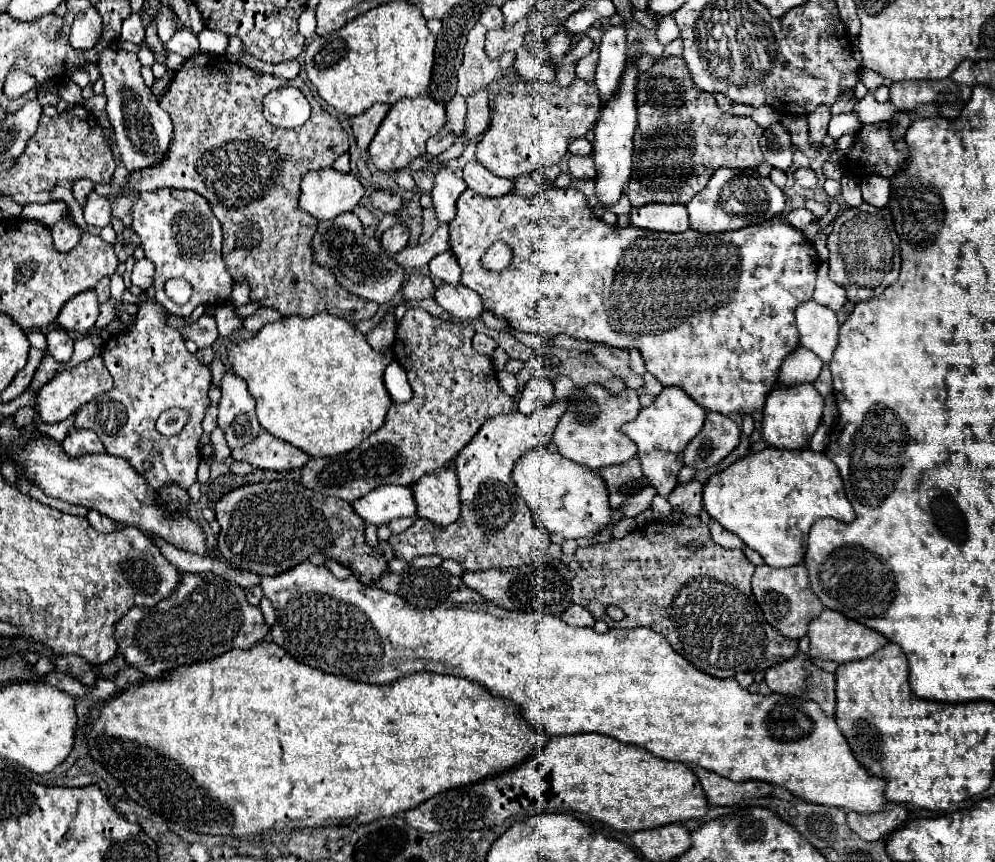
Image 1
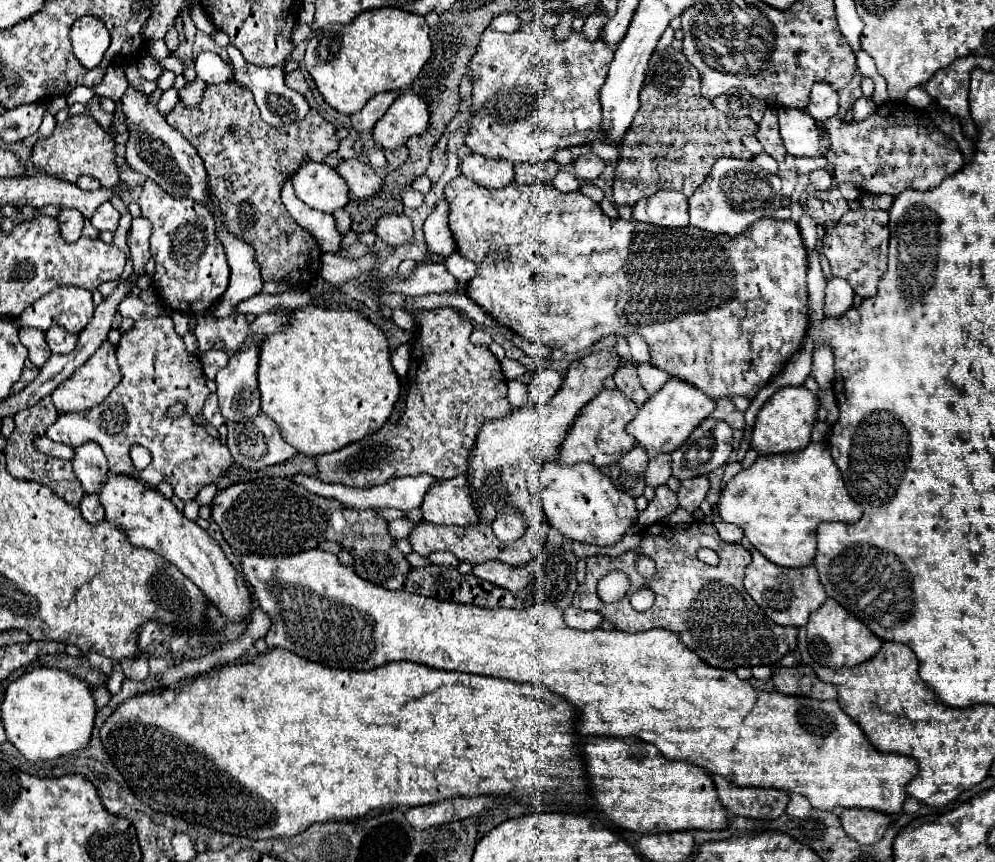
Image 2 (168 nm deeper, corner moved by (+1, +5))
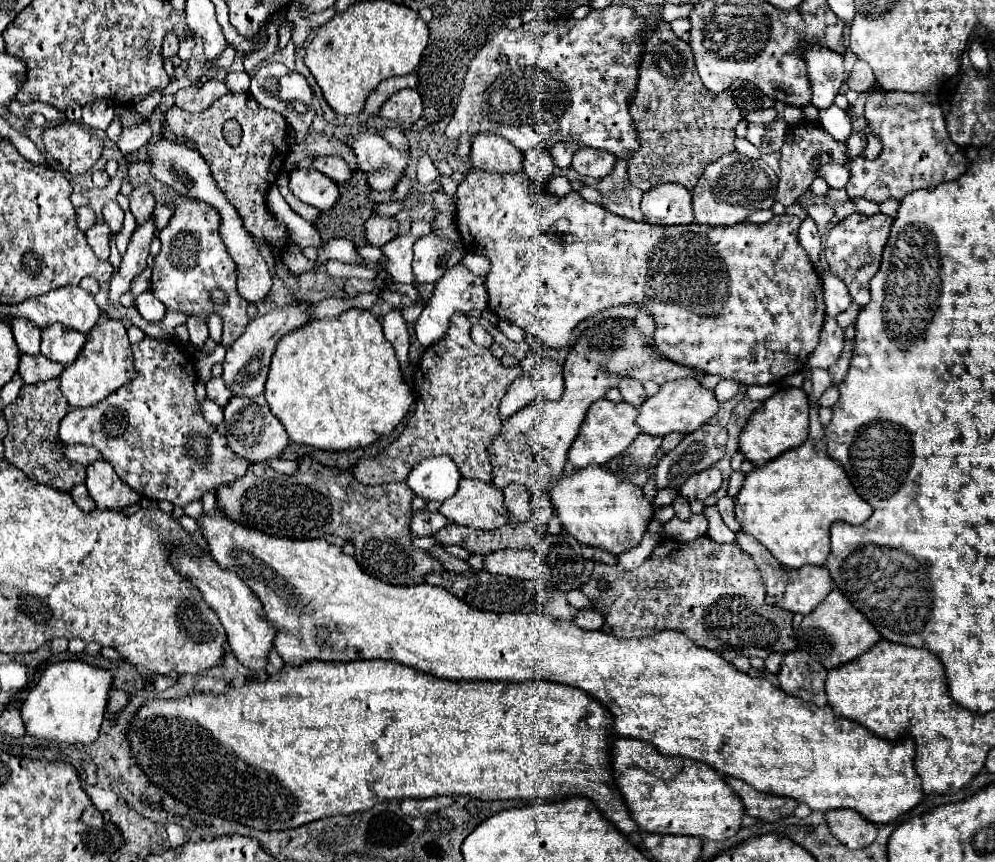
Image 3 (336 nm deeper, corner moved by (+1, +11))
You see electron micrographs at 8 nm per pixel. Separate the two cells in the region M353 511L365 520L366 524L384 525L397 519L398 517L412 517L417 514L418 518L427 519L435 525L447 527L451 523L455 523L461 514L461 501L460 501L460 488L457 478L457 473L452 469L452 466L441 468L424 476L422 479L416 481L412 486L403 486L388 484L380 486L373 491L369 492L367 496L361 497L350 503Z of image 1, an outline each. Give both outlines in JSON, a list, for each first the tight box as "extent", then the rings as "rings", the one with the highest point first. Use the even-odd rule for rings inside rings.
[{"extent":[412,466,461,527],"rings":[[[452,466],[424,476],[412,485],[418,518],[447,527],[461,514],[460,488]]]},{"extent":[350,485,417,526],"rings":[[[383,485],[350,505],[366,524],[377,526],[388,524],[398,517],[412,517],[417,513],[412,486]]]}]

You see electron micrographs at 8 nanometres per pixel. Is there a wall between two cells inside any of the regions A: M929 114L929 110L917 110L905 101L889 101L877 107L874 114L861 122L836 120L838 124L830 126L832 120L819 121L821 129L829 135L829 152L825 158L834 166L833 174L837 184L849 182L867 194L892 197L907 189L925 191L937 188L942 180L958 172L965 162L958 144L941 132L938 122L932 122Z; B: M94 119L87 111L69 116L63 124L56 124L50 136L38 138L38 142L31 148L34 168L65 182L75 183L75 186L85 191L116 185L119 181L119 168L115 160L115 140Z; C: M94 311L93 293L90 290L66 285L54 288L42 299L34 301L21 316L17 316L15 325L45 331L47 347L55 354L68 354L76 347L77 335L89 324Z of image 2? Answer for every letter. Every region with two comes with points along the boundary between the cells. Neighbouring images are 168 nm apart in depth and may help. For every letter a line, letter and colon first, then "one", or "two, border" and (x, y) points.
A: one
B: two, border (75, 183), (80, 175), (87, 174), (95, 177), (101, 185)
C: two, border (45, 331), (56, 324), (77, 334)

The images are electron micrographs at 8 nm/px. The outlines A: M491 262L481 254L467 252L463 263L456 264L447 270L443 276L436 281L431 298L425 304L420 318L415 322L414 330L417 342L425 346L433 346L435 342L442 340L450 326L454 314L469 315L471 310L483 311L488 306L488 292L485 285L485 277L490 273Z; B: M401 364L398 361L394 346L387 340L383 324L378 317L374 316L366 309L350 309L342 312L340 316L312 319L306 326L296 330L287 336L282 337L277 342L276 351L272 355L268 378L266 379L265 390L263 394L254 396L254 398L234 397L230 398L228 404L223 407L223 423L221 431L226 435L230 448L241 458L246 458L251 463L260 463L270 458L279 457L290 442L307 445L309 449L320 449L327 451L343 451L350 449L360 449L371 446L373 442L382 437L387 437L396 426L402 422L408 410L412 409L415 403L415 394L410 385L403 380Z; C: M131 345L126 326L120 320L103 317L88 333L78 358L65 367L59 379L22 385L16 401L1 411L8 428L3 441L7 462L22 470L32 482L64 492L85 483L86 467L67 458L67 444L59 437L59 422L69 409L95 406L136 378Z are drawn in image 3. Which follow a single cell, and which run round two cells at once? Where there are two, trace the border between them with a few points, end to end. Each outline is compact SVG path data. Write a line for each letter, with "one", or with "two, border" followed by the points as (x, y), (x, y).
A: two, border (463, 263), (467, 269), (484, 277)
B: two, border (263, 393), (270, 411), (281, 423), (290, 441)
C: two, border (59, 379), (59, 390), (71, 407)

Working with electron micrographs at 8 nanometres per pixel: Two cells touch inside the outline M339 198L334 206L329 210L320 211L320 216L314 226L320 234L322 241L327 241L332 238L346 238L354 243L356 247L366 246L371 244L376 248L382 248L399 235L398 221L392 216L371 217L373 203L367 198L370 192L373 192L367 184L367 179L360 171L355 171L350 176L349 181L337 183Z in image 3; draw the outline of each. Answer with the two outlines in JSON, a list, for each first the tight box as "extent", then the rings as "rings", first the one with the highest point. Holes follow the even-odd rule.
[{"extent":[314,171,373,247],"rings":[[[355,171],[349,181],[337,183],[339,198],[329,210],[320,211],[314,226],[322,241],[346,238],[356,247],[367,245],[364,224],[371,218],[373,203],[367,198],[373,192],[367,179]]]},{"extent":[364,216,399,248],"rings":[[[392,216],[371,217],[364,224],[367,244],[382,248],[399,235],[398,221]]]}]

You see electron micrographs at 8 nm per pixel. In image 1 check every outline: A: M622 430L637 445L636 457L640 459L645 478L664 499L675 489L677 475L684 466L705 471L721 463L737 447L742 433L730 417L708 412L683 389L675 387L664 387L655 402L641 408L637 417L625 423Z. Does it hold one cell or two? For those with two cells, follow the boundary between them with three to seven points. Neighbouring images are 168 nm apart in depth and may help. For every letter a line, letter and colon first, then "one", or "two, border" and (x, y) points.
A: two, border (707, 411), (700, 430), (689, 441), (682, 453), (683, 466)

